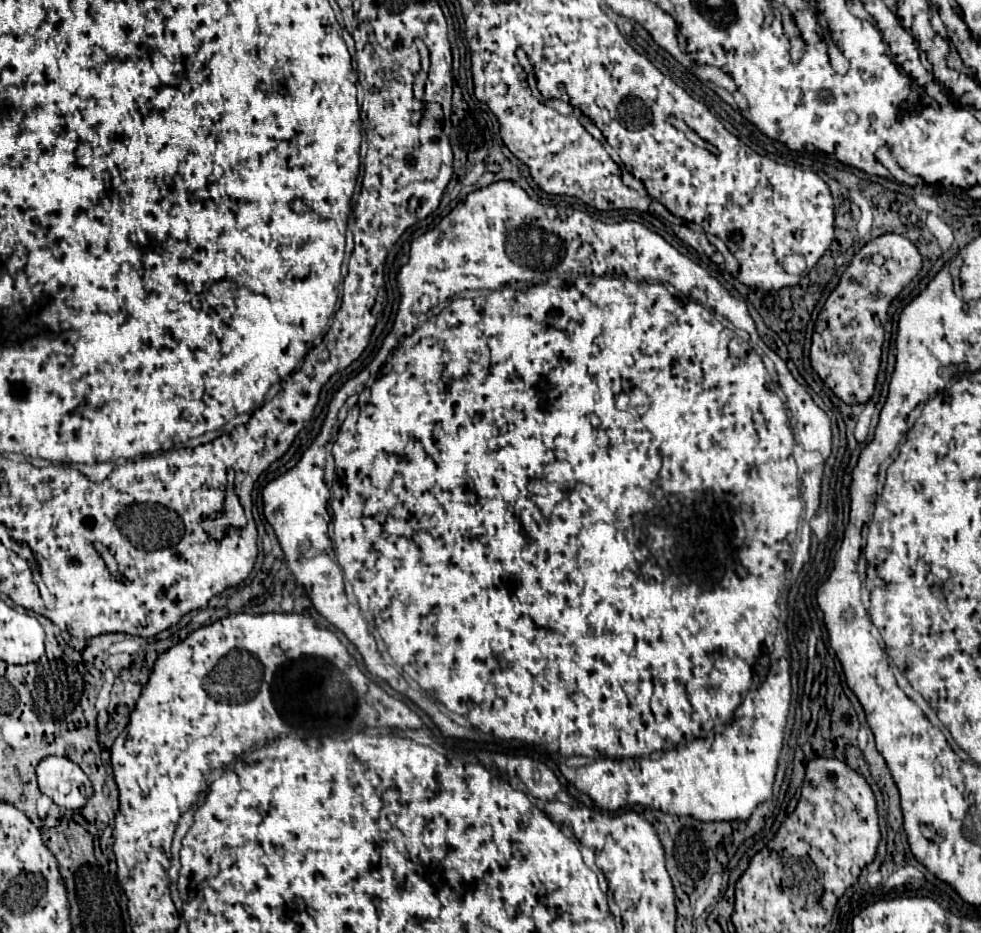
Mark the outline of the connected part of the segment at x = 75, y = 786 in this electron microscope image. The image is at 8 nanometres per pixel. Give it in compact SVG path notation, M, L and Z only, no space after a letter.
M44 757L38 767L38 785L56 805L66 809L80 809L86 799L86 775L66 757Z

